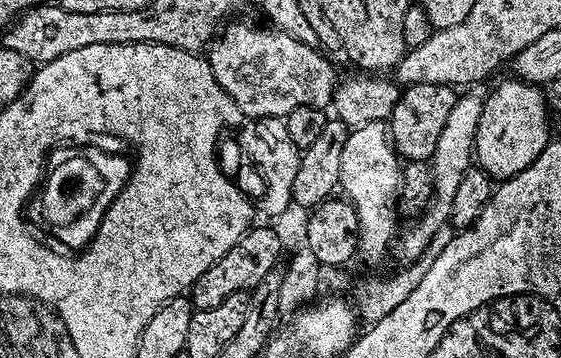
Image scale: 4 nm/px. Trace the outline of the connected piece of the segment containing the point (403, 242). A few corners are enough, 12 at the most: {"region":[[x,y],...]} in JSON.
{"region":[[488,91],[456,97],[429,159],[433,197],[393,242],[399,264],[417,260],[451,217],[473,166]]}

